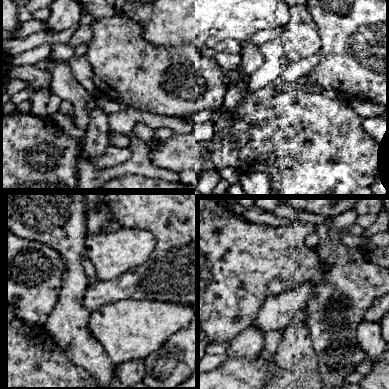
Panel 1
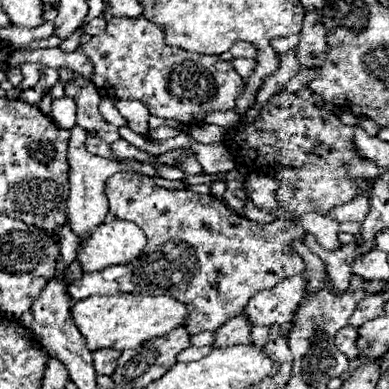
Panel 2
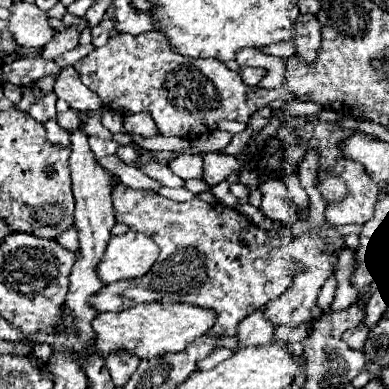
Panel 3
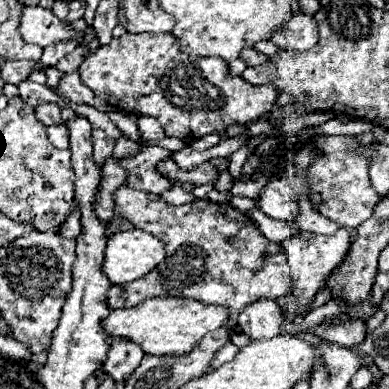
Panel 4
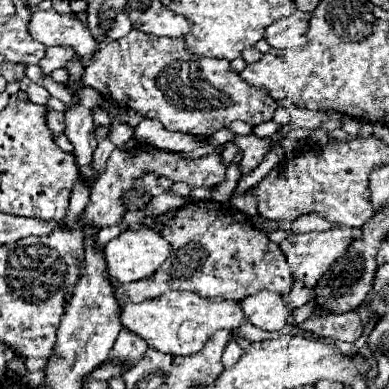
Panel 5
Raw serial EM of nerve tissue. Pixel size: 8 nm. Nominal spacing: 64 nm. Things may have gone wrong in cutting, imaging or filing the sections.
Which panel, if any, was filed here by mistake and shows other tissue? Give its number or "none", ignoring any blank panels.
none

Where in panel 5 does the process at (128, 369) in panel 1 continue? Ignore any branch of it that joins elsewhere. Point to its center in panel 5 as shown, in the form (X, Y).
(131, 347)

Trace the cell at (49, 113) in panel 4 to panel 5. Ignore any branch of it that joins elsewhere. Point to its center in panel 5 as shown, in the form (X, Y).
(55, 119)

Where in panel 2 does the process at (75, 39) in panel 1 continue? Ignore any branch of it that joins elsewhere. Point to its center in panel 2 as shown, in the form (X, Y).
(97, 26)

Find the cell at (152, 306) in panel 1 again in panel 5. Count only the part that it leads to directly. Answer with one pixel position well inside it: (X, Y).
(180, 324)

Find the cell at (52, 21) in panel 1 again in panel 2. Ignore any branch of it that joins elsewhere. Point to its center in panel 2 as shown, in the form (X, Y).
(73, 10)

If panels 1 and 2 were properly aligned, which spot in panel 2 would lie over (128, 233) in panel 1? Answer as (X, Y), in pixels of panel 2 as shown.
(114, 228)

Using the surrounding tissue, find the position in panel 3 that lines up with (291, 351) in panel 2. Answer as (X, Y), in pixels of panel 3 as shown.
(304, 356)

